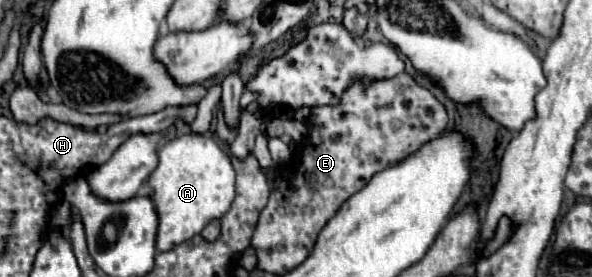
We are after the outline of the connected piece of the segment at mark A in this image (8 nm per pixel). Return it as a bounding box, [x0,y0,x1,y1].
[149,133,235,251]

